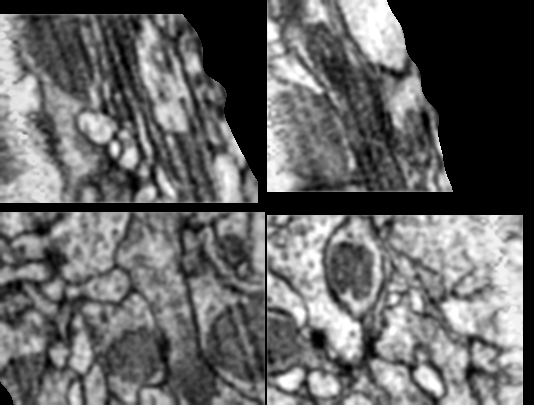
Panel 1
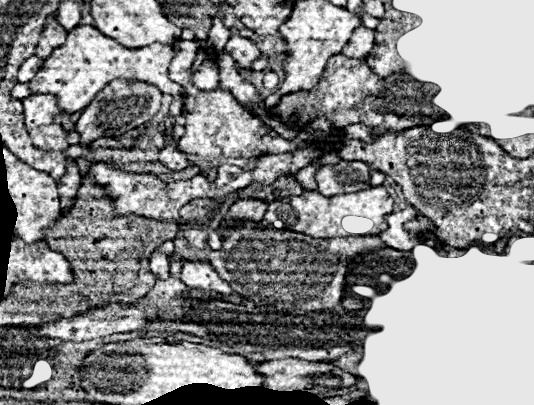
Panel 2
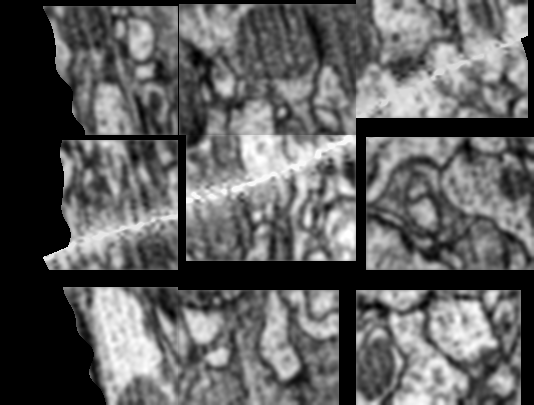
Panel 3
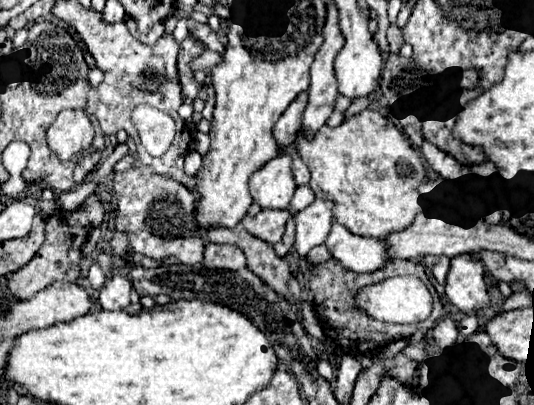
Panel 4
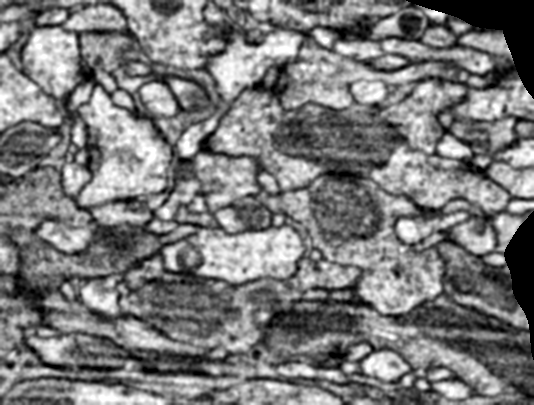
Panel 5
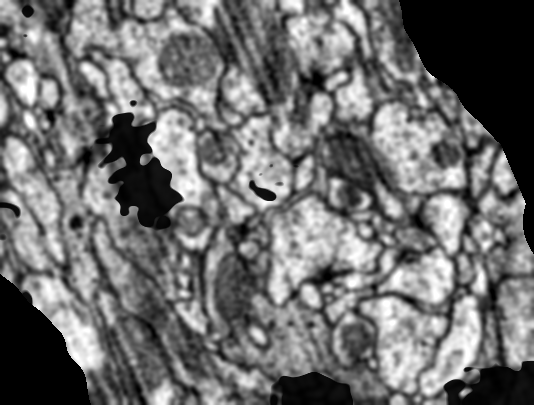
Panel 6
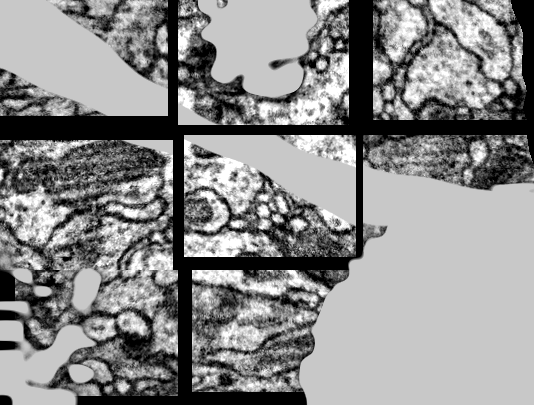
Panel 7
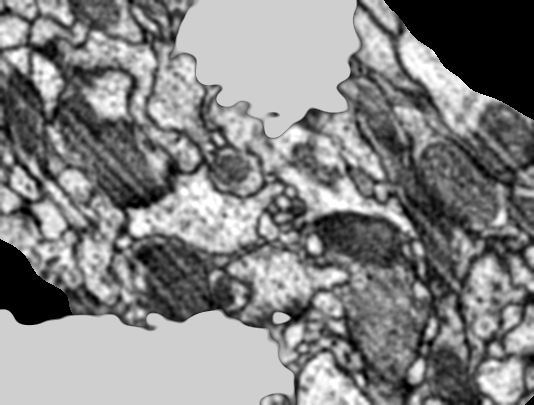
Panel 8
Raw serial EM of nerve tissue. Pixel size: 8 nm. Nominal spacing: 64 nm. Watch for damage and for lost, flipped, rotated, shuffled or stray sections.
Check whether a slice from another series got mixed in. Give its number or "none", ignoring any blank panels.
4

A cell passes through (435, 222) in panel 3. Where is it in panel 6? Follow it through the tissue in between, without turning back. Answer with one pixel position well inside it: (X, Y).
(343, 196)

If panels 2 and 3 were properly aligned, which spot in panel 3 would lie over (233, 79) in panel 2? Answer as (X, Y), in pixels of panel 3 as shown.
(405, 230)

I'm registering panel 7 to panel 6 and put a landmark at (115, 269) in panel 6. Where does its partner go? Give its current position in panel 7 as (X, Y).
(281, 357)

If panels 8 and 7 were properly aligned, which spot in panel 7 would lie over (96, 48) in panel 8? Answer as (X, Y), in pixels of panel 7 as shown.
(0, 245)

